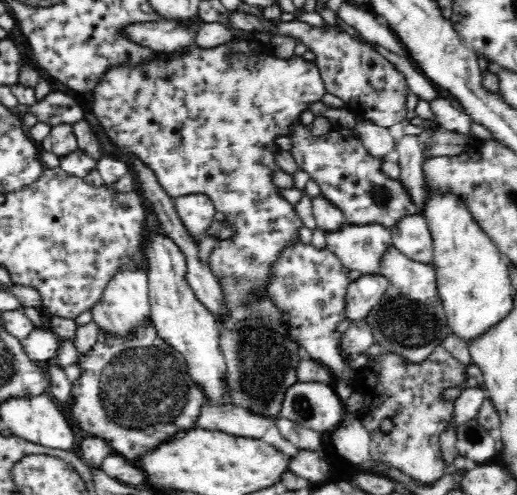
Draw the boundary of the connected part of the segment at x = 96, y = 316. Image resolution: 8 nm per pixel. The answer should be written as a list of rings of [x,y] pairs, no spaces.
[[[140,265],[120,267],[119,271],[112,275],[102,291],[100,300],[91,308],[93,322],[98,324],[100,330],[114,337],[125,337],[151,321],[147,278],[146,271]]]

